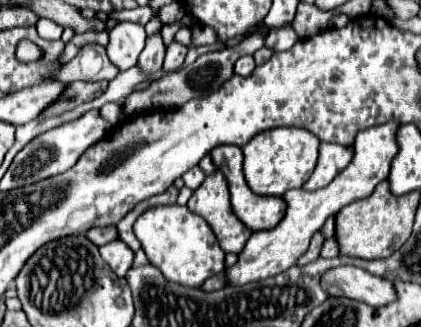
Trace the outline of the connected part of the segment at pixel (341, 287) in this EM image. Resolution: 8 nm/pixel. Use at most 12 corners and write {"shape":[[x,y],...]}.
{"shape":[[359,267],[323,273],[323,289],[373,307],[395,299],[393,283]]}

